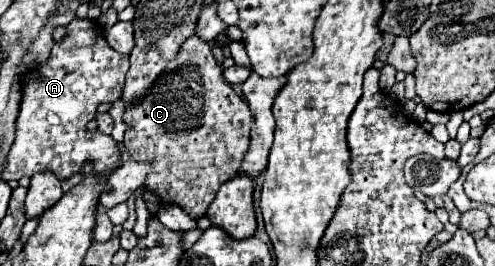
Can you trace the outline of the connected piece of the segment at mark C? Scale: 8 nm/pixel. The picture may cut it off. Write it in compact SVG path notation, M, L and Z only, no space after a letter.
M193 35L183 43L179 55L159 75L151 93L139 105L127 107L125 125L127 131L123 143L129 155L137 161L153 161L153 171L147 175L145 187L159 193L161 197L167 197L191 217L201 217L215 199L217 189L241 167L241 159L249 147L251 111L249 105L225 81L223 69L217 65L211 53L211 45Z

